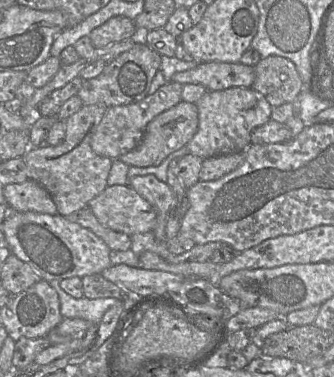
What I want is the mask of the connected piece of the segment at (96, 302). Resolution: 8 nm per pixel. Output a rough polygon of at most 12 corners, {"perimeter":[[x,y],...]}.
{"perimeter":[[48,282],[58,293],[62,318],[80,318],[99,324],[115,298],[77,299]]}

